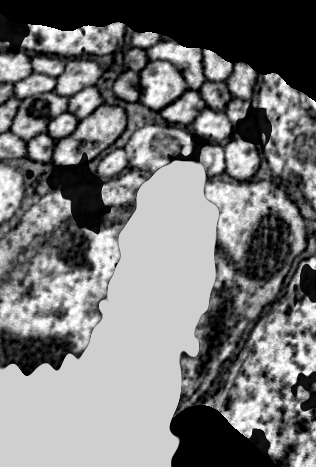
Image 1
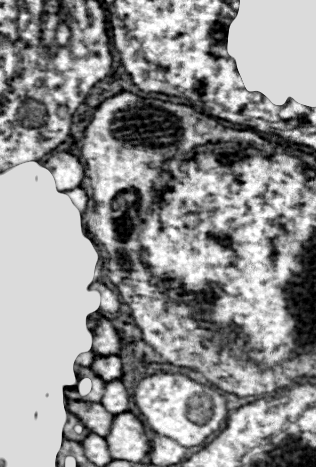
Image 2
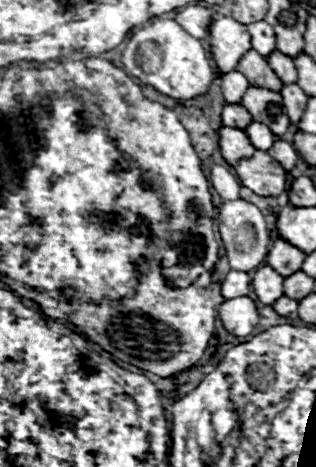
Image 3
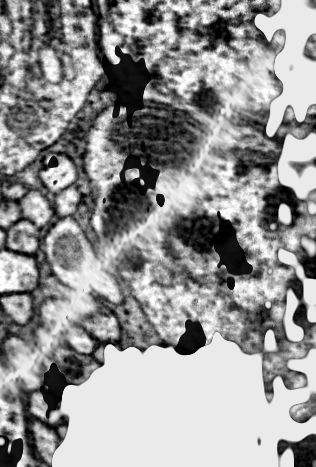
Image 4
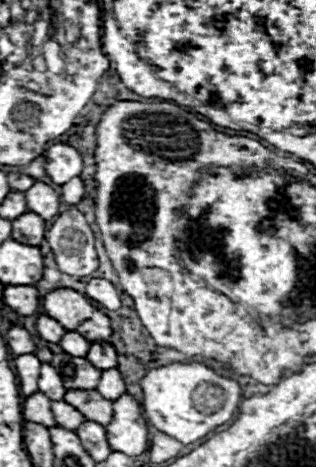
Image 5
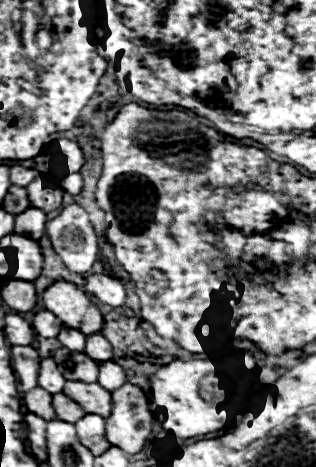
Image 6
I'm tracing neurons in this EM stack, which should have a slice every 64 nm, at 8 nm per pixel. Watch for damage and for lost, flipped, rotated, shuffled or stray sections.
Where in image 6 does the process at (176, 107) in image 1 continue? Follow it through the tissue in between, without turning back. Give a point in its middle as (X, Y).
(31, 223)

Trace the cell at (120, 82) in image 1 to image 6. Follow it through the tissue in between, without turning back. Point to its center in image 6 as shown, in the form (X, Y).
(20, 295)

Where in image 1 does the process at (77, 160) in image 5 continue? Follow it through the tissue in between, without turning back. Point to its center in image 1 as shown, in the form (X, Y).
(241, 161)

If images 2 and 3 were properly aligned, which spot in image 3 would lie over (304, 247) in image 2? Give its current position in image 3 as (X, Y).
(18, 191)

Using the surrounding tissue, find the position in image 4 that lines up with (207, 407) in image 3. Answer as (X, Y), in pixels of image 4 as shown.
(70, 79)

